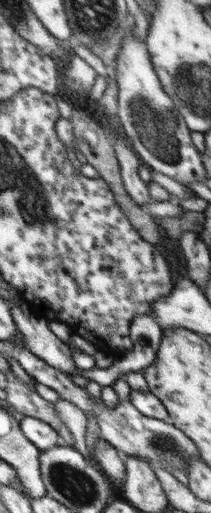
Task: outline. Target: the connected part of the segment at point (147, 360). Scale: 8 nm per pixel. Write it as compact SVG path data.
M139 315L135 317L130 324L130 338L133 342L134 349L125 352L124 355L116 357L113 365L107 369L100 369L95 367L91 370L79 369L75 375L80 375L85 379L90 379L99 384L101 387L111 387L125 372L138 372L151 366L151 363L155 361L159 344L161 343L163 332L155 318L151 315Z

